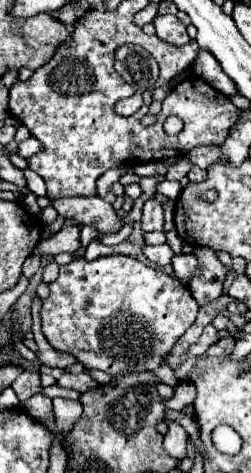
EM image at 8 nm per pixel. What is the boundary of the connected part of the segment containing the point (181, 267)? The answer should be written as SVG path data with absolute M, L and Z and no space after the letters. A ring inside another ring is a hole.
M180 254L172 258L172 268L178 280L188 284L196 272L200 272L200 262L194 254Z

